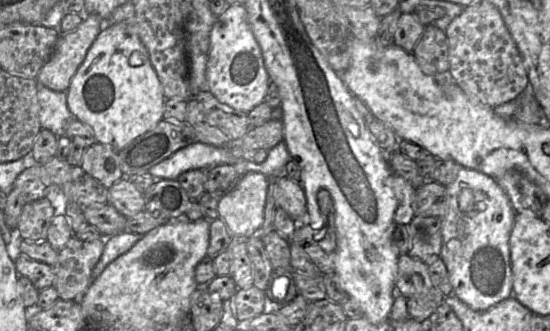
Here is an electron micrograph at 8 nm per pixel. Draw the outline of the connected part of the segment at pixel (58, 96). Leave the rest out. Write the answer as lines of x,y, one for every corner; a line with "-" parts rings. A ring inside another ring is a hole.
38,83
40,124
58,138
65,135
68,122
74,118
68,109
67,93
56,92

